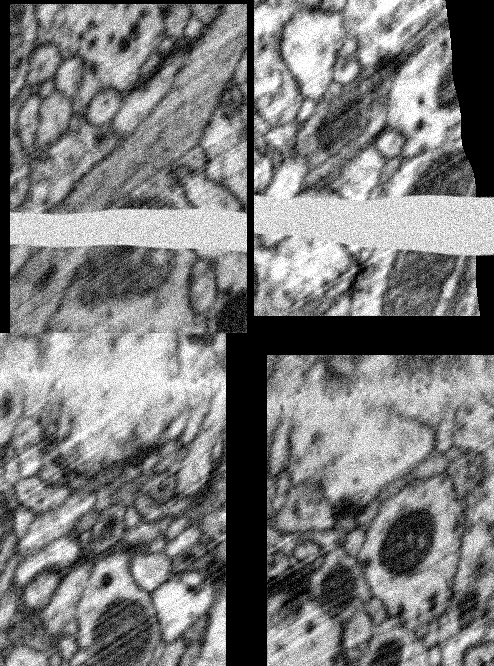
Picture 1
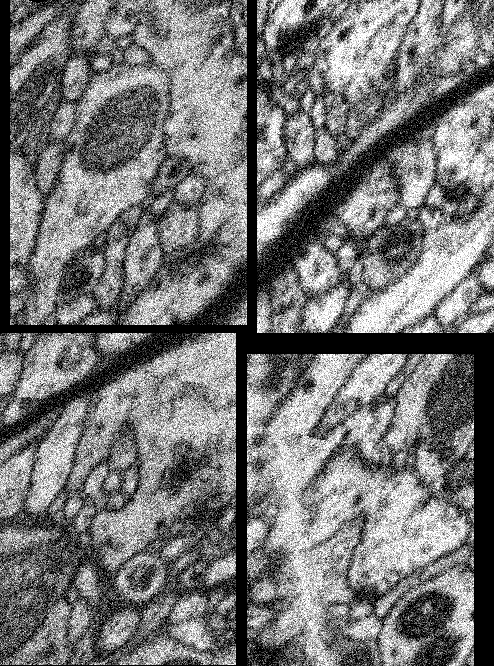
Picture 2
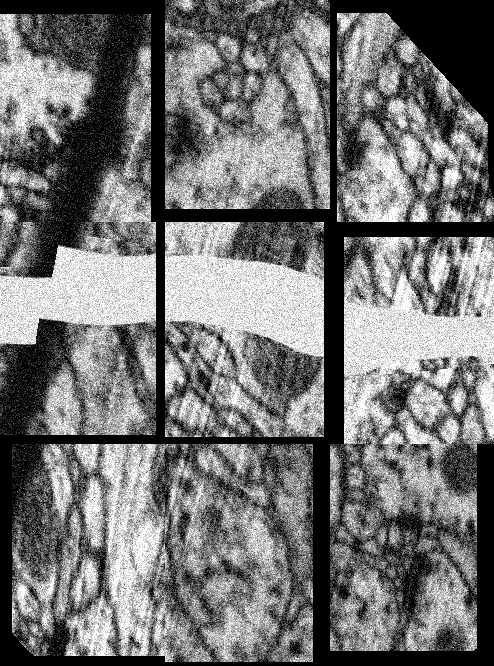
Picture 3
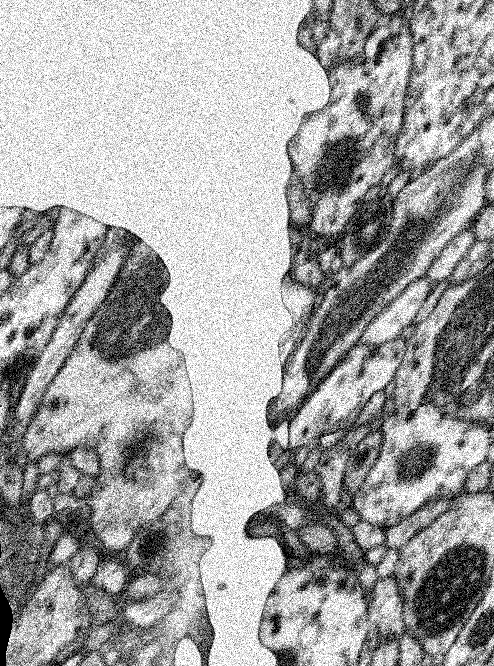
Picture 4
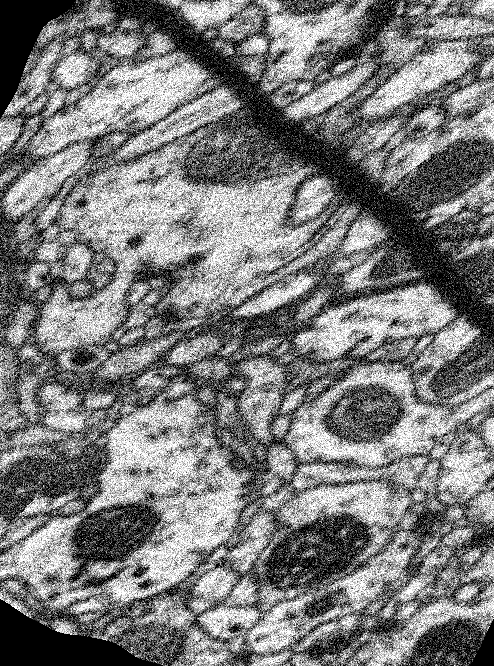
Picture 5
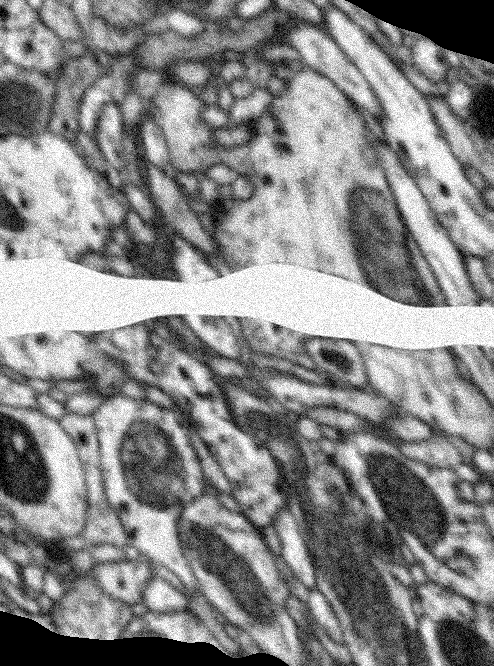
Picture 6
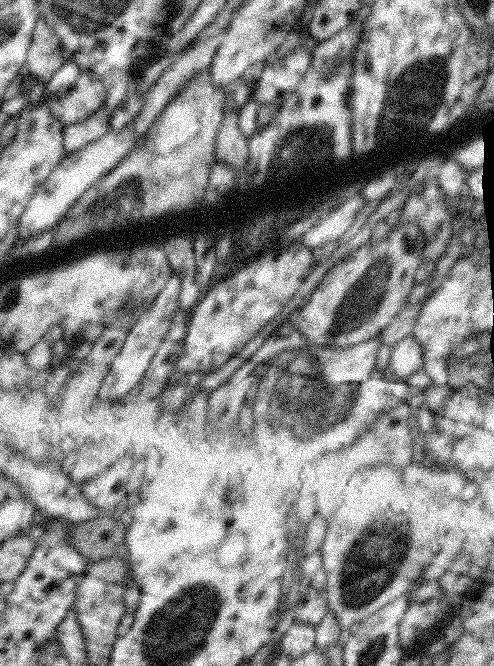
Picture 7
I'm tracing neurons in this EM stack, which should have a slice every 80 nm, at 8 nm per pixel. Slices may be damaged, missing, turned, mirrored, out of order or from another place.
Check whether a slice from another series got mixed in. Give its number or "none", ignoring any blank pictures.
none

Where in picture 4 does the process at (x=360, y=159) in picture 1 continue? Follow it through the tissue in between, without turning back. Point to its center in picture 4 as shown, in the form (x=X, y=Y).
(x=442, y=268)

